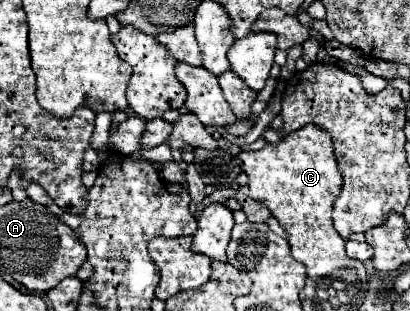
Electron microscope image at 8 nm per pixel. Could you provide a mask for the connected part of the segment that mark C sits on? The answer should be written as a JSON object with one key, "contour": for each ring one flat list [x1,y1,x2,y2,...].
{"contour":[[308,124,306,128,300,128,298,132,292,132,290,136,284,136,280,140,280,144,276,144,276,146,266,144,258,152,240,152,238,158,242,162,242,170,248,174,250,198,260,202,262,206,266,206,272,212,272,216,280,222,280,226,288,234,286,240,290,244,292,258,302,262,308,268,310,278,314,278,314,280,328,278,340,268,352,268,352,270,356,270,358,276,362,276,360,278,362,282,366,280,366,272,362,268,364,264,358,262,358,260,350,260,346,256,344,240,332,226,332,206,334,206,334,200,338,198,340,188,342,188,342,172,338,170,338,162,336,162,336,156,334,156,334,146,332,146,332,140,330,140,328,132,322,132,314,124]]}

